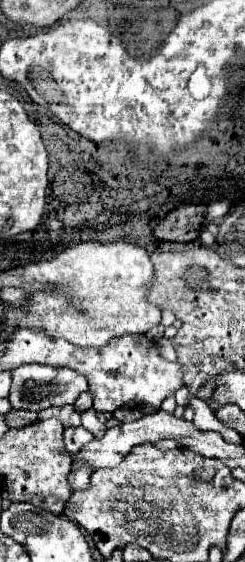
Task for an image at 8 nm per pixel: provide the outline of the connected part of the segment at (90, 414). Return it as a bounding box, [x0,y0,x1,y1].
[82,408,106,438]

